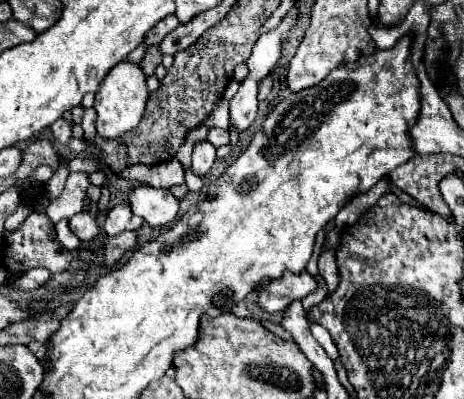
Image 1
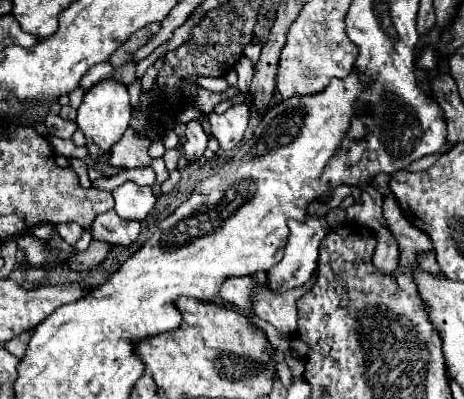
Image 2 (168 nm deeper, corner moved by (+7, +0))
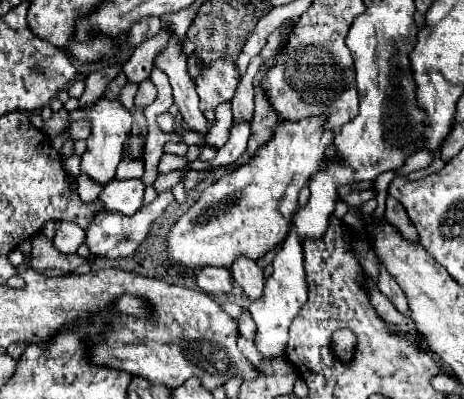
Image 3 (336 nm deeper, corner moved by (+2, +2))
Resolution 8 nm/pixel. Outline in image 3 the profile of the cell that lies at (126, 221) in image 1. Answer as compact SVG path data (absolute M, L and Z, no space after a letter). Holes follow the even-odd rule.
M168 189L168 191L162 191L154 203L144 205L144 207L138 209L138 213L132 215L132 217L126 217L126 215L114 213L114 211L112 211L112 213L110 213L110 211L100 211L100 213L94 217L94 221L90 223L90 227L86 229L86 245L90 247L90 253L92 253L94 257L110 257L110 259L118 259L118 257L128 257L128 255L132 255L132 253L142 245L142 241L146 239L152 221L158 219L158 217L164 213L164 209L168 207L168 203L170 203L172 199L174 199L174 195L172 195L170 189Z

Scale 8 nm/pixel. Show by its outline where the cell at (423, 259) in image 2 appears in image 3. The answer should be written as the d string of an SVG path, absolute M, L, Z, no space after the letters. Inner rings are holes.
M388 197L388 199L386 199L386 215L384 215L384 217L386 217L388 223L392 223L392 225L400 231L400 235L402 235L404 239L408 239L408 241L412 241L412 243L420 243L418 233L416 233L416 227L414 227L412 221L408 219L402 203L396 201L394 197Z

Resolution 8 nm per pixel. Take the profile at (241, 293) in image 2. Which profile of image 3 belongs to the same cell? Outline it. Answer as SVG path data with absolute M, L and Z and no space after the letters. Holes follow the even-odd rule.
M206 267L202 273L196 273L196 283L202 291L210 295L220 295L220 293L232 293L234 281L228 269L218 269L218 267Z

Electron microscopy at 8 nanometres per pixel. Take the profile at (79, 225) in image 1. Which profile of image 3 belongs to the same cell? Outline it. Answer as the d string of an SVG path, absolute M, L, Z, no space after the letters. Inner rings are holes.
M68 221L56 223L56 235L54 235L54 245L62 253L76 253L76 249L86 241L86 233Z

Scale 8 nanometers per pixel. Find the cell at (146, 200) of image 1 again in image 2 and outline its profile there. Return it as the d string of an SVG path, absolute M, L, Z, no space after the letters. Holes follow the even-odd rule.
M131 181L115 187L113 197L117 215L121 219L137 219L137 221L143 221L157 201L151 187L141 187Z

